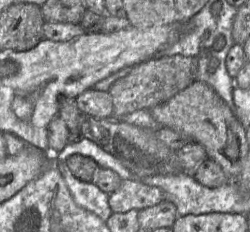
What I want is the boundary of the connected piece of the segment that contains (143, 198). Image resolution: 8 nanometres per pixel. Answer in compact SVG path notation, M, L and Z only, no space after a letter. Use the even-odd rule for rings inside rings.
M122 180L119 188L109 194L109 206L114 213L125 213L132 209L142 210L166 199L165 192L155 186L137 180Z

